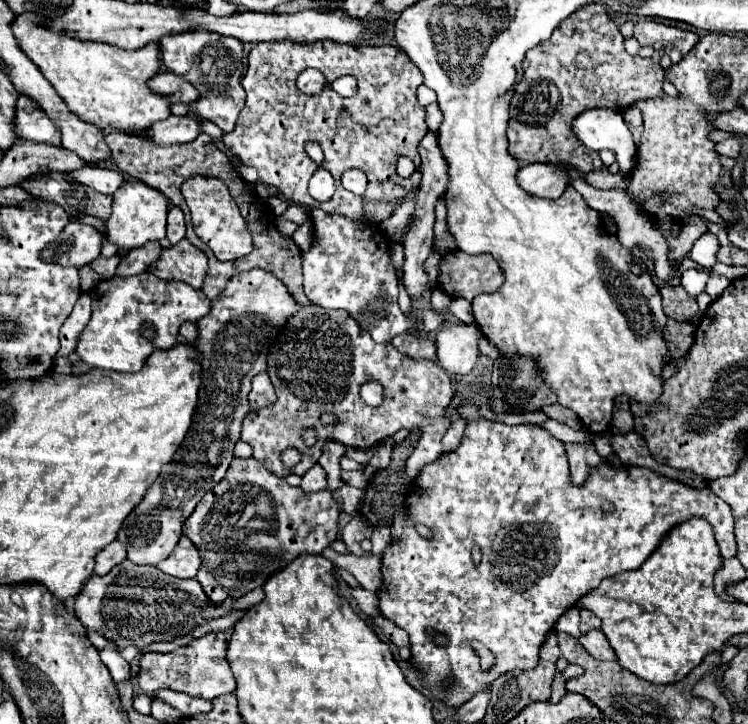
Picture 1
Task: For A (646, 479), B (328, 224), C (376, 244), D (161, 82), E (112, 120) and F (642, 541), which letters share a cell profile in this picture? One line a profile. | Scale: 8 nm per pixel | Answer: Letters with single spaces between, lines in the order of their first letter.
A F
B C
D
E

